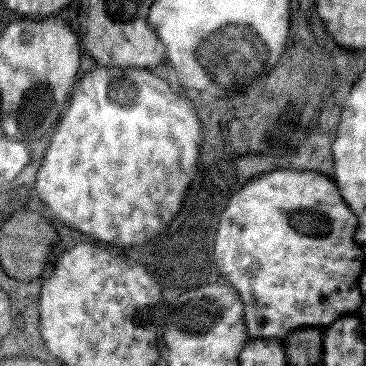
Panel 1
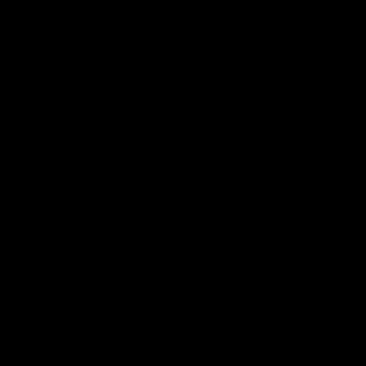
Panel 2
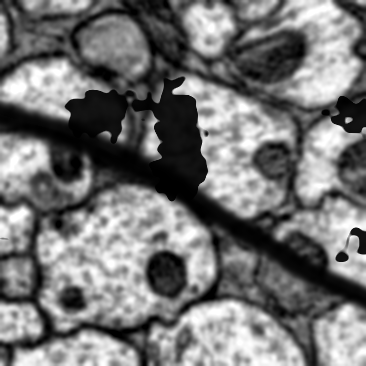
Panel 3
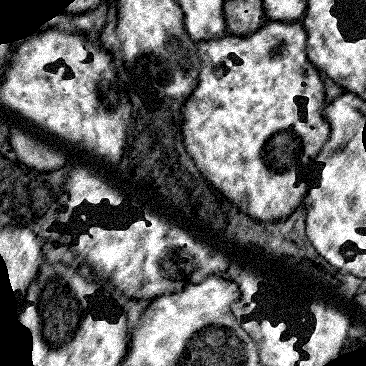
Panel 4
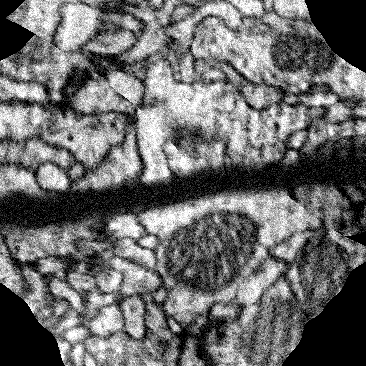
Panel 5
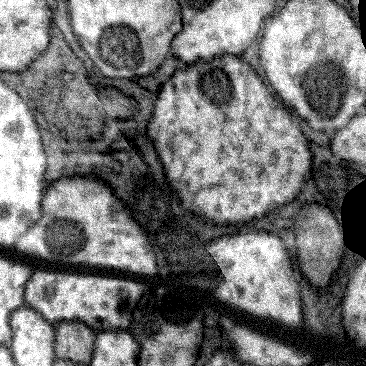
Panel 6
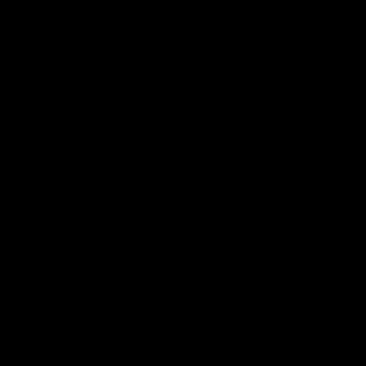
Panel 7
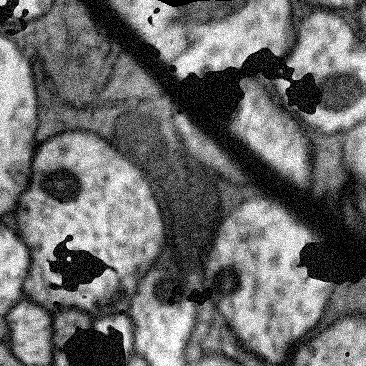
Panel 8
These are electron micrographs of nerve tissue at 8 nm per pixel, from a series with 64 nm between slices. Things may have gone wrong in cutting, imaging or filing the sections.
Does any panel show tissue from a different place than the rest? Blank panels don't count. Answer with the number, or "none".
5

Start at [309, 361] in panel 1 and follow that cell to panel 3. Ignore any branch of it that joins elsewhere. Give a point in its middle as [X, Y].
[17, 278]

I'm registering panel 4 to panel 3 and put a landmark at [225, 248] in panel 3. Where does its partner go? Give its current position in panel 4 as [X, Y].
[263, 227]

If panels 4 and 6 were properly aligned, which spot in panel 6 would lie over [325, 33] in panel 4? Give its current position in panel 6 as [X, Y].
[7, 282]

